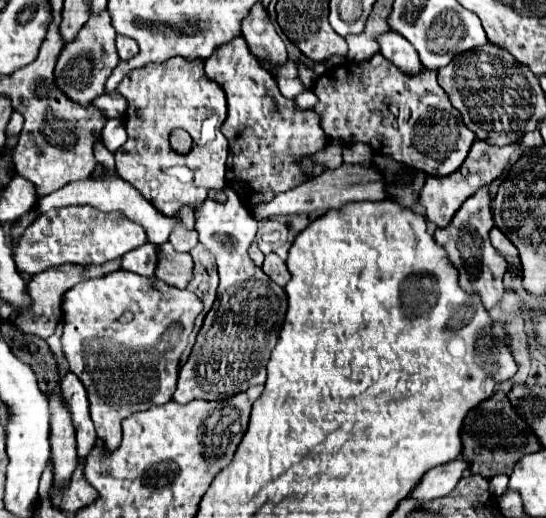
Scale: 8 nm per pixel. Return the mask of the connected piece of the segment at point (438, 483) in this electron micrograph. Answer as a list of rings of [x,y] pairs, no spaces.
[[[458,457],[452,463],[446,463],[446,465],[440,465],[428,471],[424,479],[418,483],[412,497],[414,499],[436,499],[436,497],[444,497],[452,493],[468,467],[470,467],[468,461]]]

